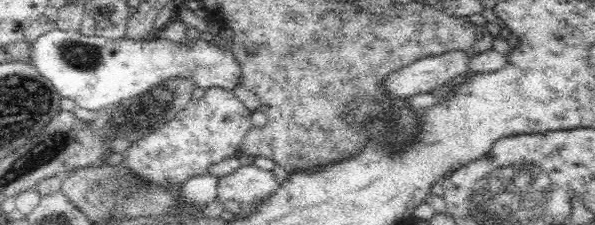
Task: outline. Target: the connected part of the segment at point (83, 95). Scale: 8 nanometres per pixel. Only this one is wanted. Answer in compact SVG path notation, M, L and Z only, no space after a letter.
M54 28L29 43L25 63L51 81L59 96L74 100L76 106L85 110L102 111L109 104L119 104L125 98L145 94L161 80L177 76L190 78L201 88L235 88L240 82L241 66L229 45L221 47L203 39L197 42L185 39L177 43L159 37L144 41L129 38L111 40Z

